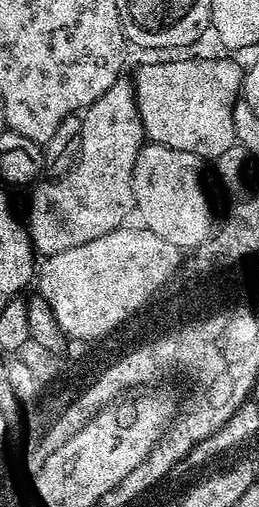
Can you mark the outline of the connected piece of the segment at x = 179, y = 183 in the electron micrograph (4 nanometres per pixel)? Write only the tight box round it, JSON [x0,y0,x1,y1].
[132,143,214,251]

